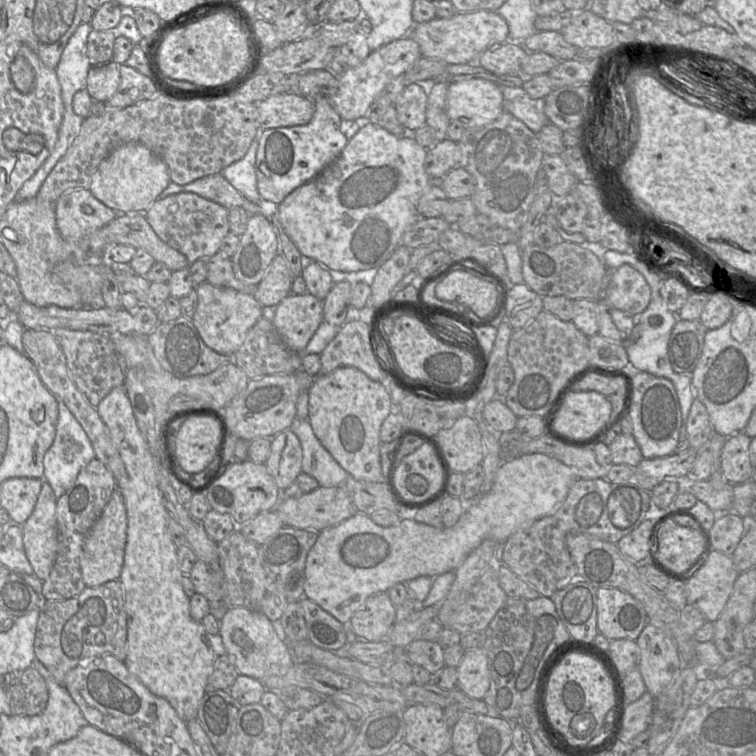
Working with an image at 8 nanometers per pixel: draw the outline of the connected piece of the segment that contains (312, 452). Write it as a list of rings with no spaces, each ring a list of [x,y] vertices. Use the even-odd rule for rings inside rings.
[[[296,417],[289,429],[296,434],[302,446],[302,472],[314,477],[320,487],[343,485],[349,473],[321,444],[308,419]]]

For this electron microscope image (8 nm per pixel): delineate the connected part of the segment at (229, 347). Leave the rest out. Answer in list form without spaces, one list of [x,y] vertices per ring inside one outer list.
[[[205,281],[196,288],[198,305],[192,321],[204,343],[215,352],[231,356],[243,344],[249,330],[262,317],[262,306],[250,293],[217,287]]]

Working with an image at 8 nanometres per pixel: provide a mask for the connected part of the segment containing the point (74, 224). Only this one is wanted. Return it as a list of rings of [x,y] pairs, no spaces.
[[[75,188],[57,200],[55,217],[61,237],[78,241],[121,216],[95,198],[89,189]]]

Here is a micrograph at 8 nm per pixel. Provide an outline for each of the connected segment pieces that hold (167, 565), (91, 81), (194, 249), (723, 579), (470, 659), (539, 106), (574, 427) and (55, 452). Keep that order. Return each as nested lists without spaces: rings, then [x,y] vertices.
[[[124,386],[113,388],[96,409],[107,426],[126,468],[126,477],[117,481],[117,489],[123,496],[127,515],[127,540],[119,578],[127,617],[126,657],[123,662],[131,674],[136,676],[154,695],[166,699],[177,715],[187,723],[197,718],[199,704],[206,693],[205,686],[216,659],[212,639],[206,634],[202,624],[190,616],[189,597],[181,584],[183,574],[178,564],[177,547],[167,529],[170,514],[165,508],[158,486],[155,461],[137,426]]]
[[[110,61],[89,69],[86,90],[93,100],[106,103],[116,93],[120,82],[119,64]]]
[[[182,192],[158,199],[143,214],[157,236],[182,253],[190,264],[215,255],[223,238],[230,232],[229,210],[195,193]]]
[[[711,550],[695,574],[685,582],[687,604],[697,607],[707,621],[715,622],[739,574],[731,555]]]
[[[485,649],[467,650],[456,667],[457,688],[470,698],[481,700],[490,687],[490,671]]]
[[[499,85],[503,94],[504,112],[522,121],[534,133],[549,123],[545,115],[545,99],[531,98],[522,87]]]
[[[596,391],[569,392],[551,415],[548,428],[556,436],[574,441],[594,434],[612,414],[611,402]]]
[[[58,401],[58,410],[55,438],[43,458],[43,479],[50,485],[57,499],[73,485],[80,470],[95,458],[88,436],[62,401]]]

